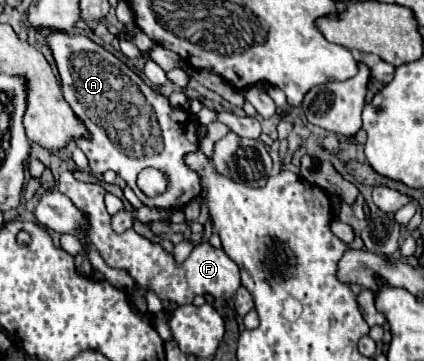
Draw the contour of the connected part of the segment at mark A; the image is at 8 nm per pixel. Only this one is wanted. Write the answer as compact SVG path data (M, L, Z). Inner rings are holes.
M40 29L40 33L46 35L48 45L52 49L52 55L56 59L64 99L70 103L76 117L82 119L90 131L90 139L78 139L76 145L86 153L92 173L96 177L102 177L102 173L106 173L108 169L114 171L118 177L122 177L126 181L126 185L138 195L138 199L146 207L154 207L154 209L162 209L162 211L184 209L186 203L192 201L192 191L194 191L194 197L198 197L202 191L198 173L192 171L184 163L184 155L198 151L198 147L200 147L200 123L198 123L198 119L194 121L192 115L182 107L172 107L170 101L158 89L150 89L126 63L122 63L118 57L114 57L104 47L96 45L86 35L74 33L74 37L72 37L72 35L66 35L60 31L48 31L48 29ZM142 167L158 167L158 169L166 171L170 183L168 183L168 189L164 195L146 197L136 187L136 175L138 175L138 171L142 171Z

